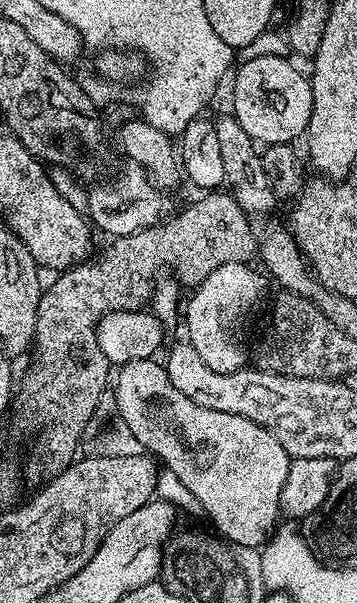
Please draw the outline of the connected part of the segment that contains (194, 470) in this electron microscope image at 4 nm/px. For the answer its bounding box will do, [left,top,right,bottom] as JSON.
[112,359,292,547]

